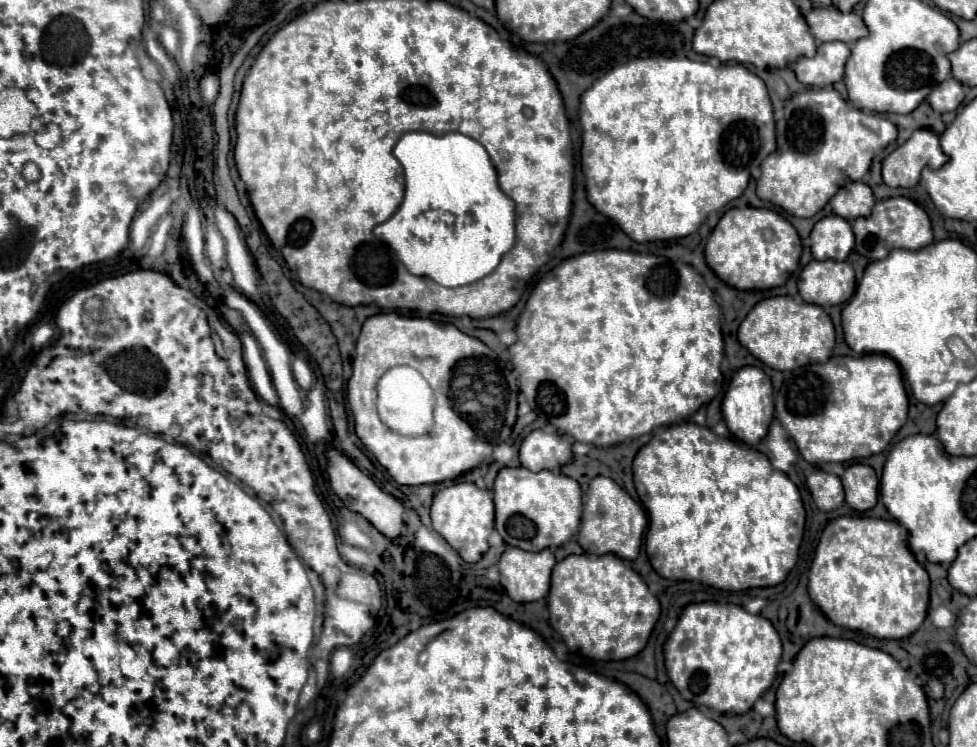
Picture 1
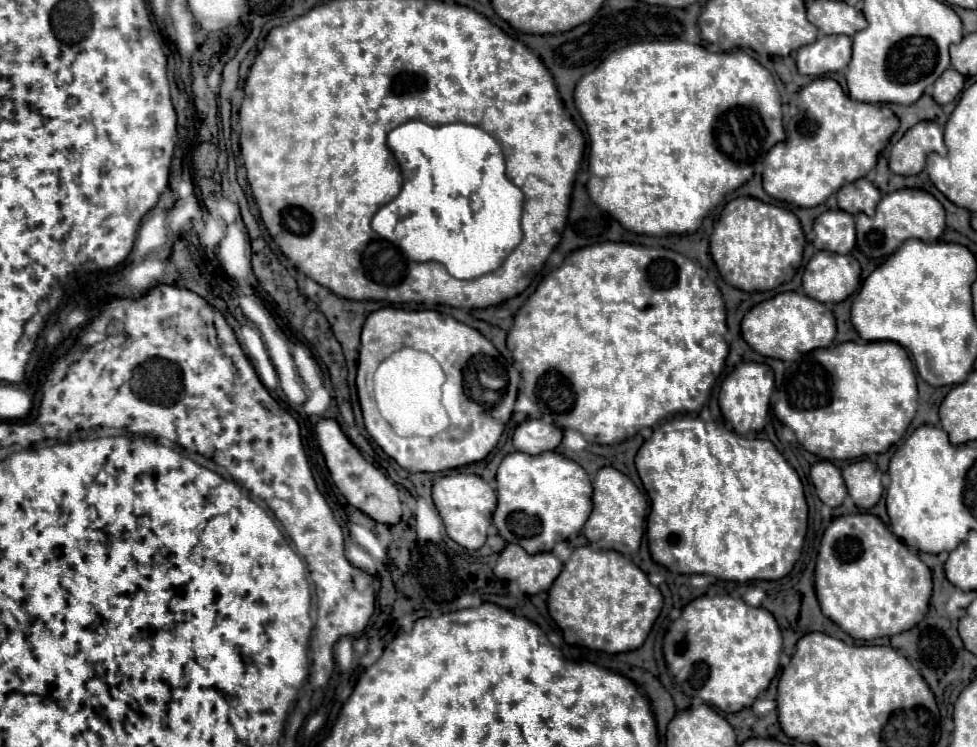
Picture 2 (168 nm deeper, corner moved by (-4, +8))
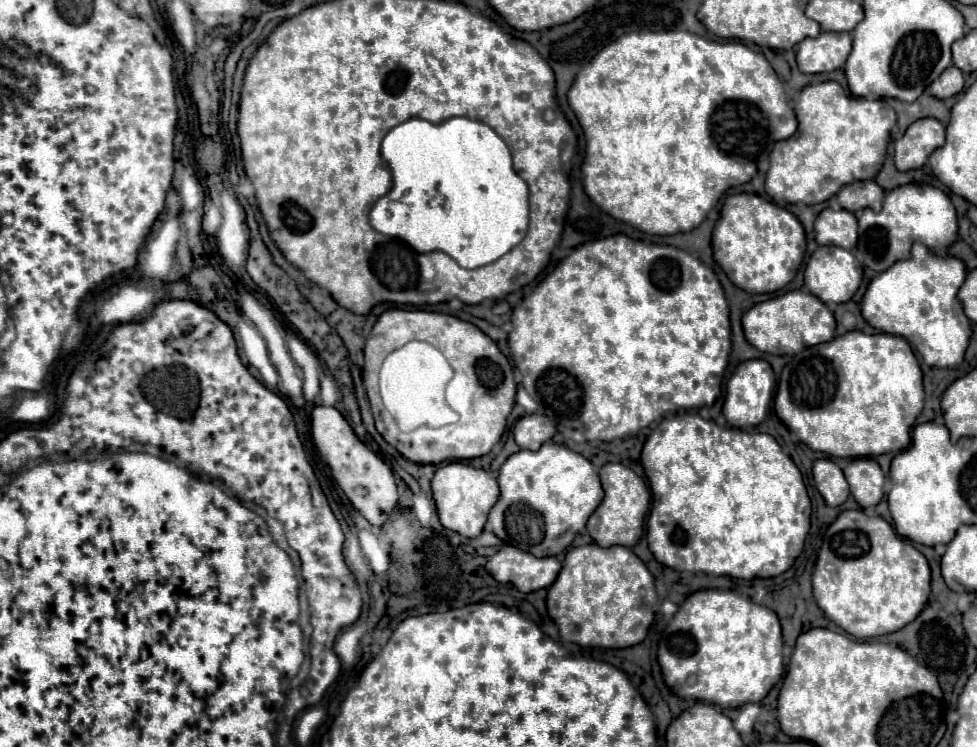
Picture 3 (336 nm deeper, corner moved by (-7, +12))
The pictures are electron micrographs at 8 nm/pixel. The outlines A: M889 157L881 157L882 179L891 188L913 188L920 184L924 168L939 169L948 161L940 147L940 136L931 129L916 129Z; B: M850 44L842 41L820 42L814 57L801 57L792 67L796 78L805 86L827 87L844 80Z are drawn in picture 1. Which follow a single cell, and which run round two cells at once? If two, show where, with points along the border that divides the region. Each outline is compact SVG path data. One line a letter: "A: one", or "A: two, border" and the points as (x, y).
A: one
B: one

